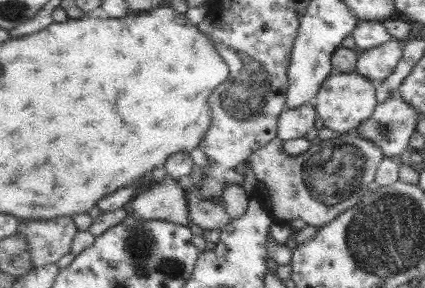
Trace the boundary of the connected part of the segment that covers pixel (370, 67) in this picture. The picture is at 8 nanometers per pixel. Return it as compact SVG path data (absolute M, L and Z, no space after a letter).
M392 38L381 46L364 50L358 56L355 72L374 83L382 82L397 66L402 55L401 44L401 41Z

